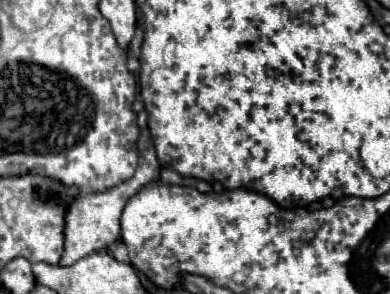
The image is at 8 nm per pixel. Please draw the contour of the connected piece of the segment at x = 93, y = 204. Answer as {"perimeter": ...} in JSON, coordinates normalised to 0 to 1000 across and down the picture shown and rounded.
{"perimeter":[[[377,439],[362,446],[362,473],[356,473],[356,520],[362,520],[362,541],[356,541],[356,568],[346,582],[346,595],[269,650],[269,656],[238,656],[238,663],[203,663],[192,670],[172,718],[167,718],[167,779],[162,779],[162,799],[167,799],[167,827],[162,827],[162,867],[156,867],[156,888],[151,901],[187,901],[192,888],[213,881],[223,861],[244,861],[254,847],[269,847],[274,833],[285,833],[290,820],[300,820],[305,806],[305,745],[310,745],[310,718],[326,690],[326,670],[341,670],[367,629],[387,622],[387,616],[403,616],[408,609],[408,548],[403,548],[403,527],[397,527],[397,500],[382,473],[382,452]]]}

